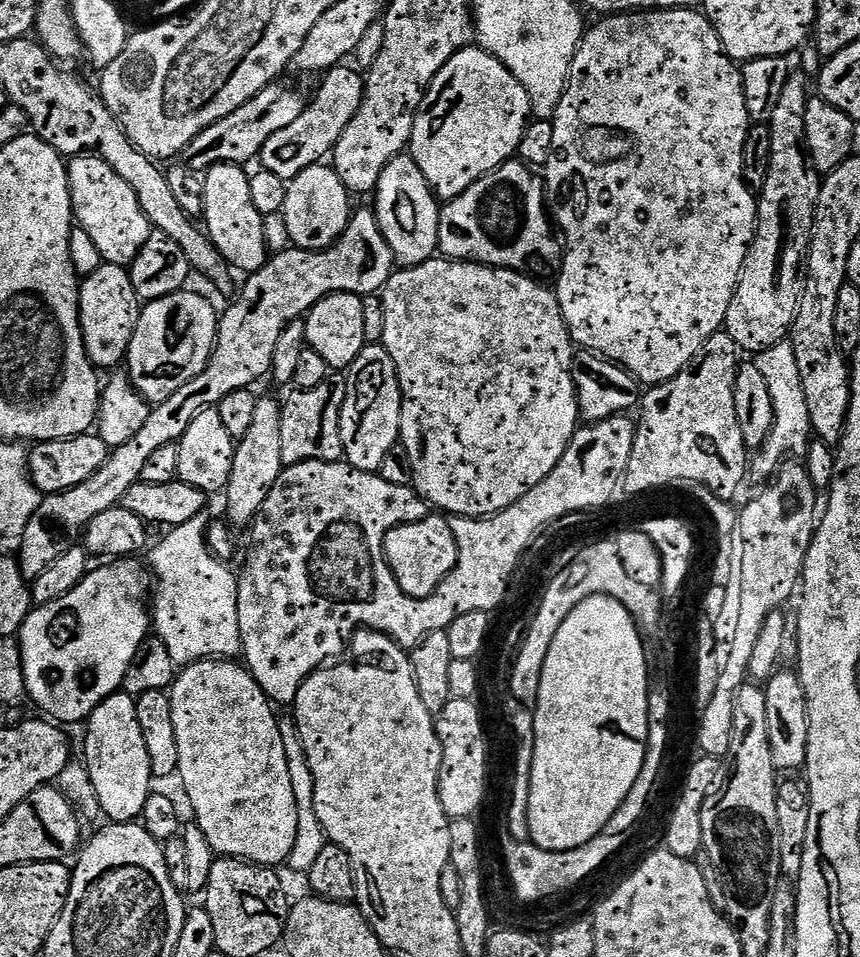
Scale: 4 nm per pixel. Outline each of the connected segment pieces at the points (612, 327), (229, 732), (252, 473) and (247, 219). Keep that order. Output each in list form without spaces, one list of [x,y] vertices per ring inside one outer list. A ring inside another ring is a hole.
[[[657,8],[655,10],[637,10],[635,12],[608,14],[597,20],[600,21],[593,28],[591,25],[585,31],[583,38],[580,39],[578,50],[572,59],[572,65],[568,71],[568,79],[564,86],[564,93],[556,107],[556,114],[551,119],[553,126],[552,153],[547,164],[543,165],[542,168],[542,179],[546,185],[546,204],[550,209],[550,216],[554,221],[555,227],[562,233],[562,243],[565,247],[564,264],[555,277],[554,291],[556,301],[560,307],[560,313],[564,319],[564,325],[568,327],[568,334],[572,338],[573,345],[612,361],[616,367],[623,368],[624,371],[629,372],[641,385],[655,386],[657,384],[664,384],[670,378],[674,378],[691,362],[694,354],[698,354],[700,347],[715,332],[721,331],[724,327],[726,310],[734,298],[734,290],[736,289],[736,283],[740,277],[742,266],[746,262],[748,247],[751,246],[752,239],[756,233],[756,205],[758,200],[752,191],[744,185],[744,147],[746,146],[750,121],[748,119],[748,111],[746,110],[742,78],[740,77],[741,69],[738,67],[737,61],[724,55],[722,42],[714,30],[714,26],[709,22],[708,17],[704,15],[703,11],[696,8]]]
[[[213,658],[200,660],[179,669],[178,675],[172,682],[170,689],[172,698],[172,717],[174,718],[174,738],[178,738],[178,771],[185,782],[185,795],[187,803],[192,806],[196,815],[195,827],[206,834],[206,842],[210,842],[213,853],[224,858],[246,860],[250,864],[263,864],[265,866],[280,866],[287,861],[290,850],[294,850],[294,838],[298,838],[298,802],[294,802],[294,786],[290,786],[290,766],[286,762],[286,746],[282,742],[280,723],[275,716],[274,705],[258,682],[252,677],[251,672],[243,663]]]
[[[261,395],[254,406],[254,419],[250,430],[238,441],[236,453],[232,459],[232,469],[222,496],[228,499],[227,523],[233,529],[247,529],[260,512],[262,502],[270,494],[274,482],[278,482],[282,469],[282,446],[278,443],[278,430],[280,429],[281,401],[272,396]]]
[[[215,164],[203,173],[204,211],[202,224],[212,245],[237,273],[258,271],[269,258],[268,243],[264,240],[264,217],[254,210],[250,199],[249,173],[239,164]]]

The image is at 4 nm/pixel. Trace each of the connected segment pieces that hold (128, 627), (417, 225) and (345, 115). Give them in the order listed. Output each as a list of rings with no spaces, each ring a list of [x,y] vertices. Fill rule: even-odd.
[[[116,558],[111,562],[101,563],[104,564],[101,568],[93,567],[87,576],[80,579],[78,586],[74,586],[74,590],[70,590],[70,594],[62,594],[62,598],[58,598],[54,602],[33,607],[28,617],[24,619],[24,623],[20,625],[18,647],[20,649],[20,669],[24,671],[24,691],[27,699],[32,699],[45,712],[41,712],[45,717],[51,718],[53,721],[59,722],[64,726],[76,724],[79,720],[80,723],[87,721],[89,714],[107,696],[112,696],[115,692],[121,691],[124,679],[126,678],[126,670],[130,666],[130,658],[134,658],[138,646],[142,646],[142,642],[147,640],[150,635],[150,608],[149,605],[144,605],[144,599],[147,596],[149,599],[150,596],[150,580],[146,575],[145,565],[143,568],[138,561],[139,559],[136,558]]]
[[[411,155],[393,157],[382,170],[374,189],[376,221],[390,246],[393,257],[401,265],[411,266],[433,259],[440,246],[440,210],[438,197],[426,182],[422,170]]]
[[[346,64],[327,69],[321,77],[322,82],[313,98],[305,105],[302,114],[290,122],[285,129],[270,136],[260,151],[258,160],[261,167],[278,175],[285,182],[293,180],[302,170],[325,159],[337,144],[338,138],[345,132],[346,126],[353,120],[358,106],[364,97],[363,75]]]

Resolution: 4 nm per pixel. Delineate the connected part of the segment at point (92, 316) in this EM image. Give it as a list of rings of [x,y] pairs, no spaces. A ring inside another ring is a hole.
[[[101,263],[100,268],[83,277],[80,286],[80,325],[86,354],[97,369],[104,370],[125,363],[141,307],[142,302],[136,296],[132,277],[125,265]]]

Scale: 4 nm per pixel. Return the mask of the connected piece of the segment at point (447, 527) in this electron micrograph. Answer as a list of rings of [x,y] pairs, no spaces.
[[[429,514],[421,520],[391,528],[384,535],[384,558],[404,593],[419,600],[428,597],[457,562],[457,540],[451,521],[442,514]]]

